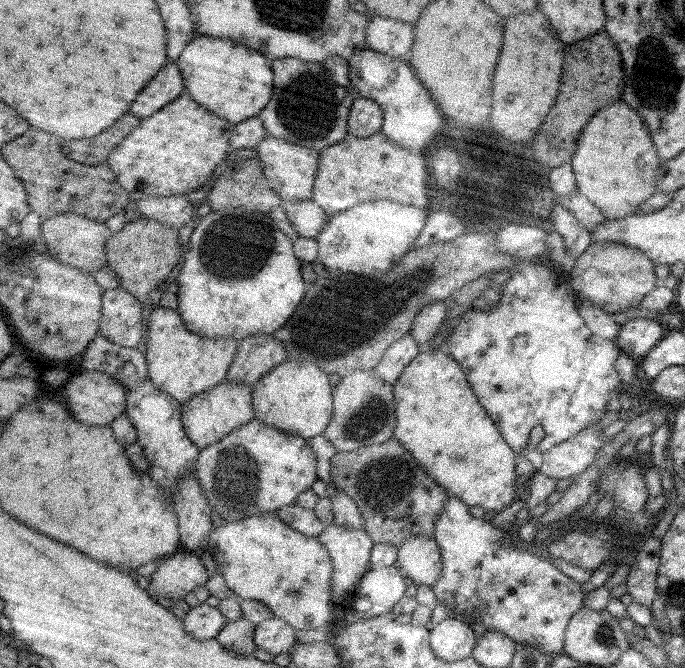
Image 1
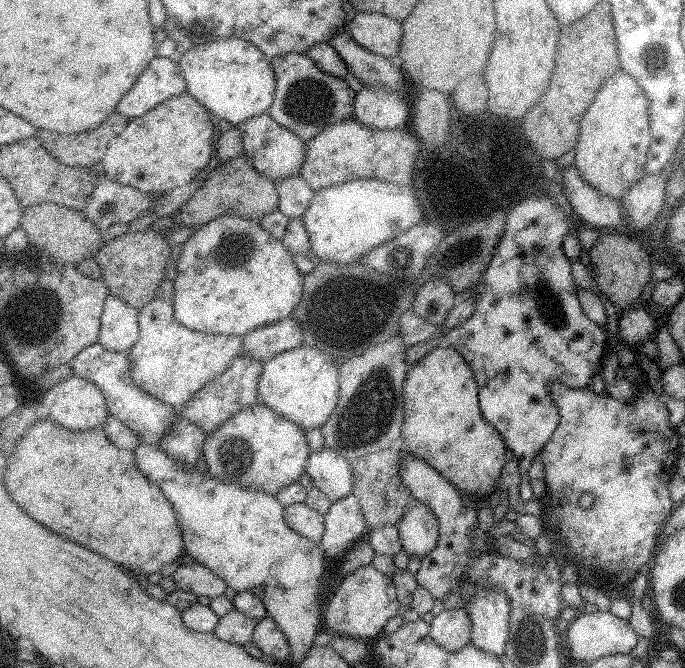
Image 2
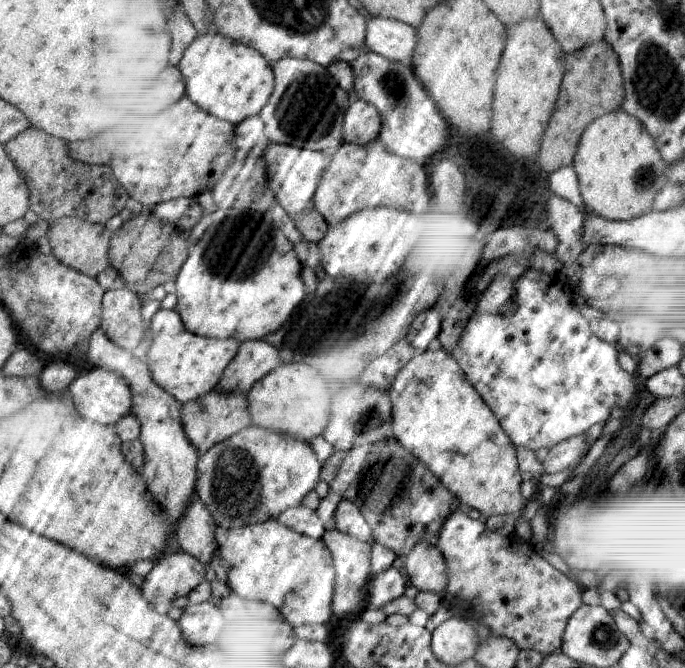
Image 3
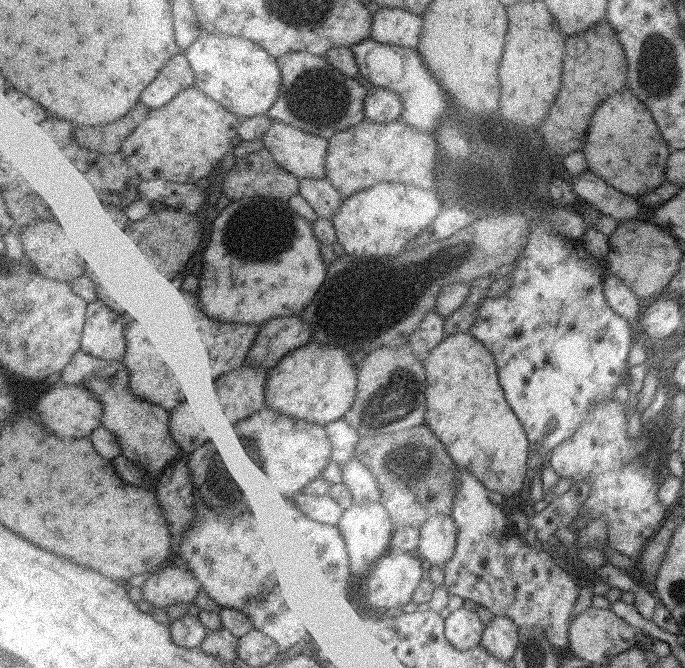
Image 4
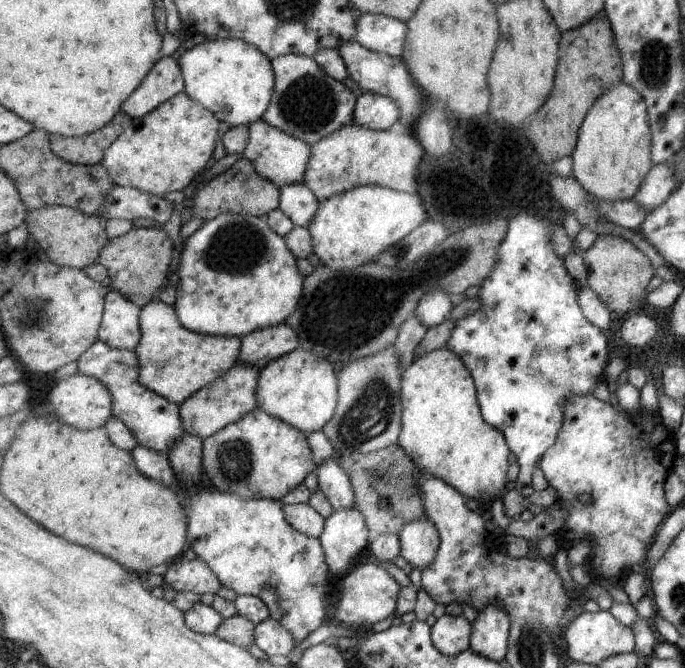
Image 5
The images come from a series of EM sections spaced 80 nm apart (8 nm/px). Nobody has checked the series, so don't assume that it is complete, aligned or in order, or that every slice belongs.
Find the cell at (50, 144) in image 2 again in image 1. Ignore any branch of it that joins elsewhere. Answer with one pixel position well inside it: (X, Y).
(92, 152)

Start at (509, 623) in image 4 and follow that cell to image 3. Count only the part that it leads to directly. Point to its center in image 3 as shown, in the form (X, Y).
(499, 655)

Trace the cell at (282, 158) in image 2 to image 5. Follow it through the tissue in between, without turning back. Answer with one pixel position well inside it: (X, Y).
(279, 156)

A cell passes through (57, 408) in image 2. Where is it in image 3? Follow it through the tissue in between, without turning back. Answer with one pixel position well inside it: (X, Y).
(104, 397)

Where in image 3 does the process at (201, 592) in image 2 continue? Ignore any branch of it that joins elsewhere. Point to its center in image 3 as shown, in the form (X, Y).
(179, 575)

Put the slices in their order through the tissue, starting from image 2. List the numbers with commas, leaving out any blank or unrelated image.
2, 5, 4, 1, 3

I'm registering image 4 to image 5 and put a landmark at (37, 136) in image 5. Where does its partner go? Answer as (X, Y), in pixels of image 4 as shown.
(55, 124)

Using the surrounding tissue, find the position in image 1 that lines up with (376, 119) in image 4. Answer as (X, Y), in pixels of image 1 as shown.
(363, 128)

